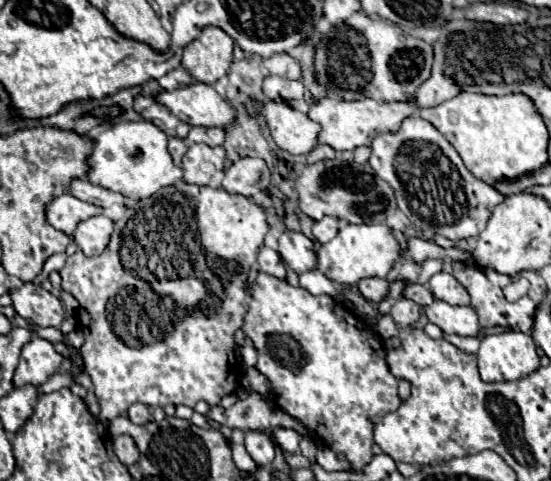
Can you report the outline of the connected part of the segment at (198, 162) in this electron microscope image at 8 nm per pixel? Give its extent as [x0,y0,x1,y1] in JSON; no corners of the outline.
[182,143,224,188]

